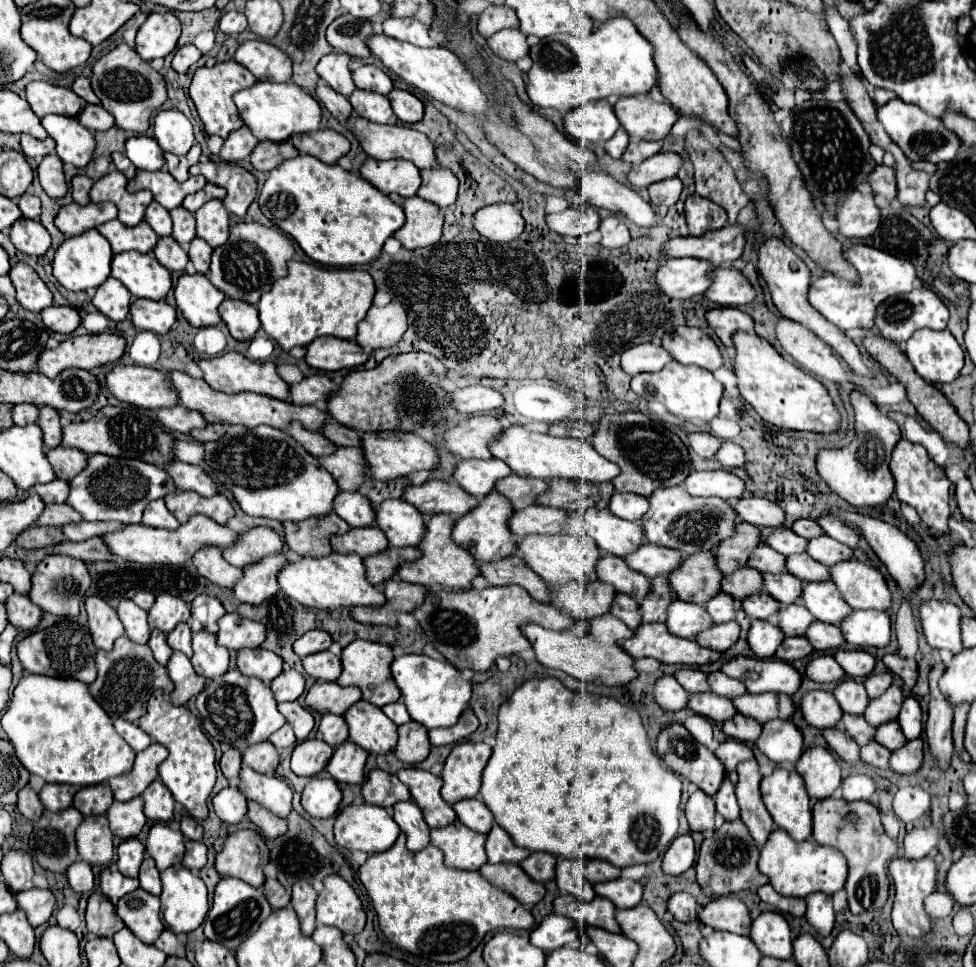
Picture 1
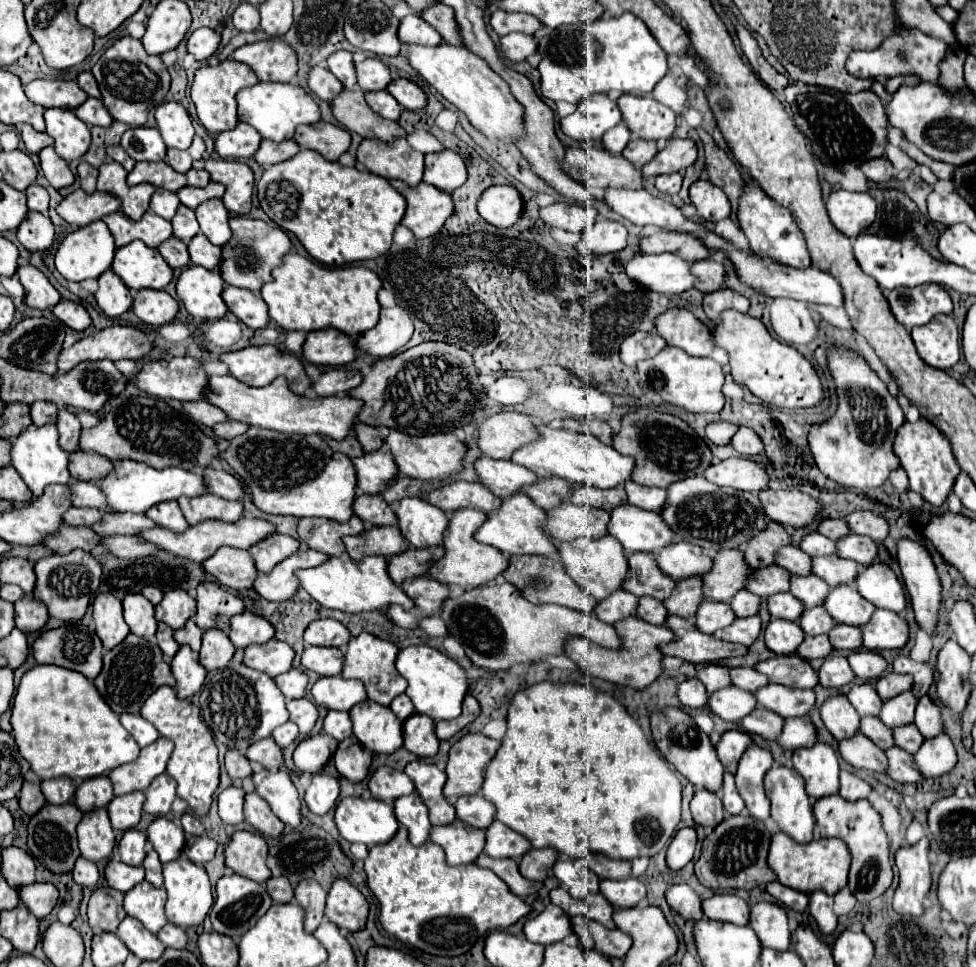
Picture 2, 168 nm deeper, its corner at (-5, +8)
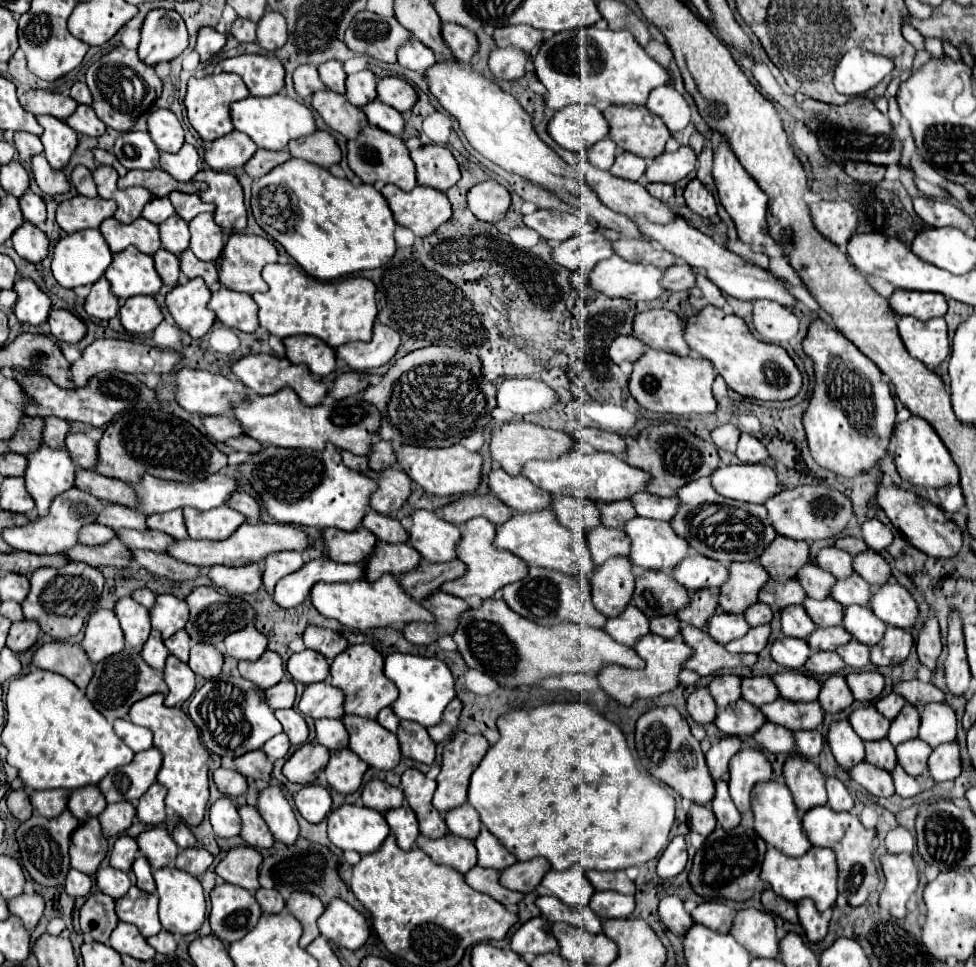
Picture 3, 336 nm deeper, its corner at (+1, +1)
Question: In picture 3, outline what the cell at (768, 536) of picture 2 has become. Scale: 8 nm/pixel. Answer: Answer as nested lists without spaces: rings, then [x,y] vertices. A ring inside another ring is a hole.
[[[778,535],[762,553],[760,563],[770,573],[770,577],[778,583],[796,577],[800,567],[810,561],[810,545],[806,541],[792,541],[788,537]]]

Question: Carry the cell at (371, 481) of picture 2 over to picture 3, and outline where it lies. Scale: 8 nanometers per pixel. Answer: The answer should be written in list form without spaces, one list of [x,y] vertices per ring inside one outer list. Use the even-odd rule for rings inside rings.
[[[400,467],[396,469],[386,469],[382,473],[374,473],[368,471],[368,477],[376,479],[378,489],[372,495],[370,507],[382,515],[394,515],[398,509],[402,509],[402,505],[408,501],[414,483],[412,479],[408,479],[408,475],[404,475],[404,471],[400,471]]]

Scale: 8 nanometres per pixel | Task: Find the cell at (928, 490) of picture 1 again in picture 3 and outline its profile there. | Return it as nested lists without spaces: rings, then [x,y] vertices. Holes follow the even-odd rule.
[[[912,415],[908,421],[898,423],[894,433],[896,433],[894,465],[904,481],[908,481],[910,485],[916,485],[916,487],[932,487],[932,489],[958,483],[958,467],[952,461],[948,449],[940,441],[940,437],[936,435],[936,431],[930,427],[930,423]]]

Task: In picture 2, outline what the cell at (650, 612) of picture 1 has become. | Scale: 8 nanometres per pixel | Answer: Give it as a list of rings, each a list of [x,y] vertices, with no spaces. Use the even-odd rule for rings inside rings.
[[[700,576],[698,578],[682,578],[676,582],[674,594],[670,598],[666,598],[662,604],[666,606],[668,614],[676,614],[682,618],[690,618],[694,616],[694,608],[702,602],[702,588],[700,588]]]

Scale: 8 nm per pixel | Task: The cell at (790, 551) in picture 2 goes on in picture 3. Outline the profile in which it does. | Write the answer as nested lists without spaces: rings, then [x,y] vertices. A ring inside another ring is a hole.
[[[808,563],[804,569],[800,569],[796,579],[802,583],[808,597],[812,599],[828,599],[832,591],[832,583],[836,583],[834,575],[828,575],[828,571],[822,571],[814,563]]]

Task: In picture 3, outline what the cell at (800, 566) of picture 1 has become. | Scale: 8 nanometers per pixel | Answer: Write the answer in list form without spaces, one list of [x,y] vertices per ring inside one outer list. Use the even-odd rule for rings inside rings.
[[[856,573],[848,579],[838,579],[834,589],[832,589],[832,599],[842,603],[844,607],[848,605],[868,605],[868,599],[872,597],[874,589]]]

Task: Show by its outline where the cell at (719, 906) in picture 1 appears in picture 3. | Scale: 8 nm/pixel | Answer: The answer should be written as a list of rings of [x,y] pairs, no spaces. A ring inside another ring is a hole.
[[[706,901],[706,903],[700,903],[700,905],[692,911],[692,919],[694,919],[694,923],[706,925],[706,927],[712,929],[712,931],[728,933],[730,927],[732,927],[734,911],[732,911],[726,903]]]

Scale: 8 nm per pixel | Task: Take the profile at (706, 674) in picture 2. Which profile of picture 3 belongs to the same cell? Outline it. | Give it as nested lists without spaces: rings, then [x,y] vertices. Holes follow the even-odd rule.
[[[718,675],[708,685],[708,691],[712,693],[718,707],[726,707],[728,703],[734,703],[736,699],[742,697],[740,683],[742,683],[742,679],[738,675]]]

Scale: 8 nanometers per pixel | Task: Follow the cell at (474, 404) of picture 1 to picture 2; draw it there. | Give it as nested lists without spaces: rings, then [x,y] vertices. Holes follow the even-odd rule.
[[[502,376],[486,388],[486,396],[500,402],[500,404],[504,404],[504,406],[522,404],[530,396],[530,384],[522,378]]]

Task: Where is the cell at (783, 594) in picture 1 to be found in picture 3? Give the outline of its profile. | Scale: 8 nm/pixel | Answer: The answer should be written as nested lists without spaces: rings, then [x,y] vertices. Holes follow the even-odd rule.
[[[806,599],[804,607],[810,615],[810,619],[818,625],[818,627],[834,627],[834,625],[842,625],[840,619],[844,619],[844,607],[840,603],[836,603],[834,599],[824,599],[824,601],[816,601],[816,599]]]

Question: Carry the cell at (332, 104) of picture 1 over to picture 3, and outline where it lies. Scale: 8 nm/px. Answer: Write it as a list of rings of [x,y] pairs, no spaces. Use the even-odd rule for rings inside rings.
[[[300,65],[294,71],[294,89],[300,97],[310,97],[312,93],[324,89],[324,83],[318,77],[318,69],[312,65]]]

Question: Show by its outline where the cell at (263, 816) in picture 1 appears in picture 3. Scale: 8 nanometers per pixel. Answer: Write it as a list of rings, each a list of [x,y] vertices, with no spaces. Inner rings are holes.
[[[242,805],[238,807],[240,819],[242,819],[242,831],[240,837],[254,849],[262,849],[262,847],[272,847],[274,845],[274,837],[268,831],[264,819],[260,817],[260,813],[250,807],[250,805]]]

